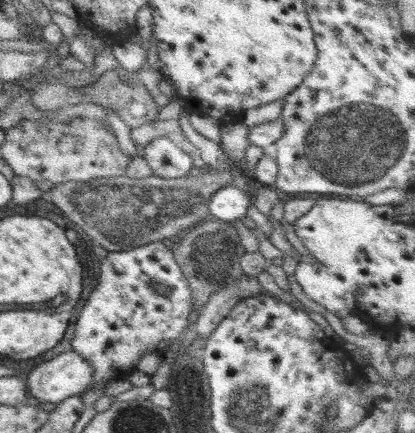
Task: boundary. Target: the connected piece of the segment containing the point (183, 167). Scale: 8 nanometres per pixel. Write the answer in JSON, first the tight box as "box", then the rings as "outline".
{"box":[144,137,193,179],"outline":[[[157,137],[144,147],[145,161],[157,177],[175,179],[189,175],[193,156],[183,152],[171,140]]]}

